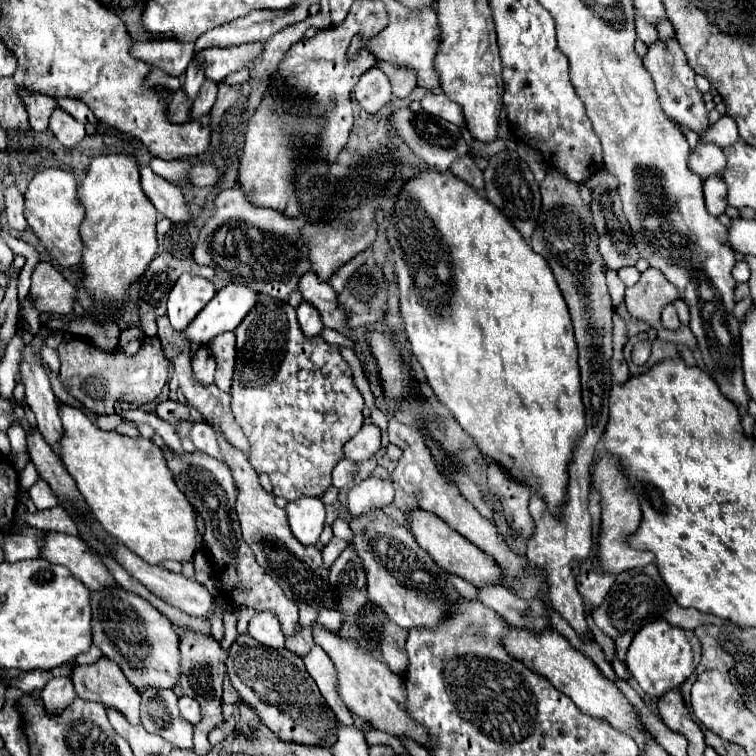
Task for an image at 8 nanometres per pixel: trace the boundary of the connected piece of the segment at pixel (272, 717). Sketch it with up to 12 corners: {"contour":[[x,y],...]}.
{"contour":[[239,634],[225,668],[281,740],[331,746],[337,720],[297,654]]}

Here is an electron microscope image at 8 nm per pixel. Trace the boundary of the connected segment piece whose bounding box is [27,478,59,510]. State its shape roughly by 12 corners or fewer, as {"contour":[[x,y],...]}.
{"contour":[[39,478],[27,492],[39,510],[59,504],[45,480]]}

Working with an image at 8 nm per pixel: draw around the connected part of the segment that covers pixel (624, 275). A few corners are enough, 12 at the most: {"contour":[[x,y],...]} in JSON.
{"contour":[[635,266],[621,268],[617,274],[627,288],[641,275]]}

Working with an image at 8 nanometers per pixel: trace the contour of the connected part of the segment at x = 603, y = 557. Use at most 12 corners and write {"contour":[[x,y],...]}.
{"contour":[[611,456],[595,464],[591,488],[603,508],[595,572],[617,576],[655,560],[625,538],[639,508]]}

